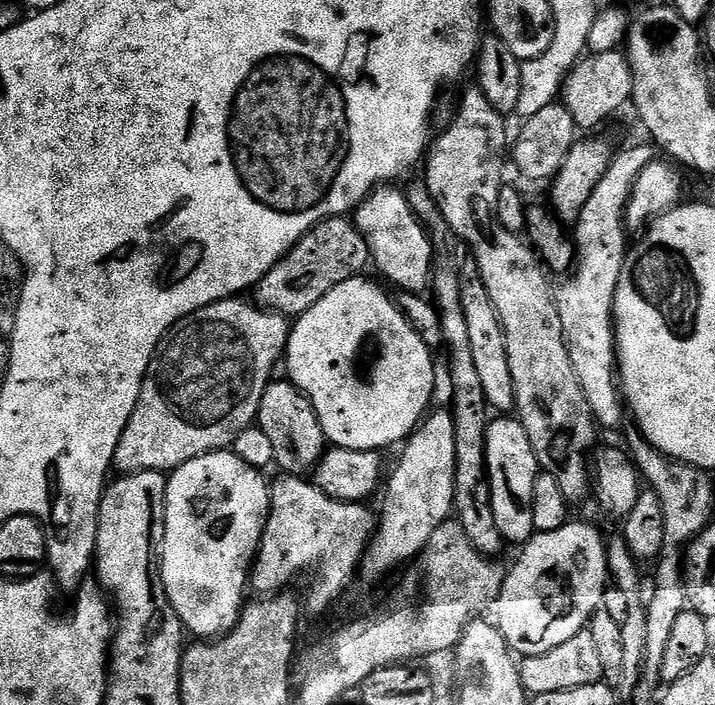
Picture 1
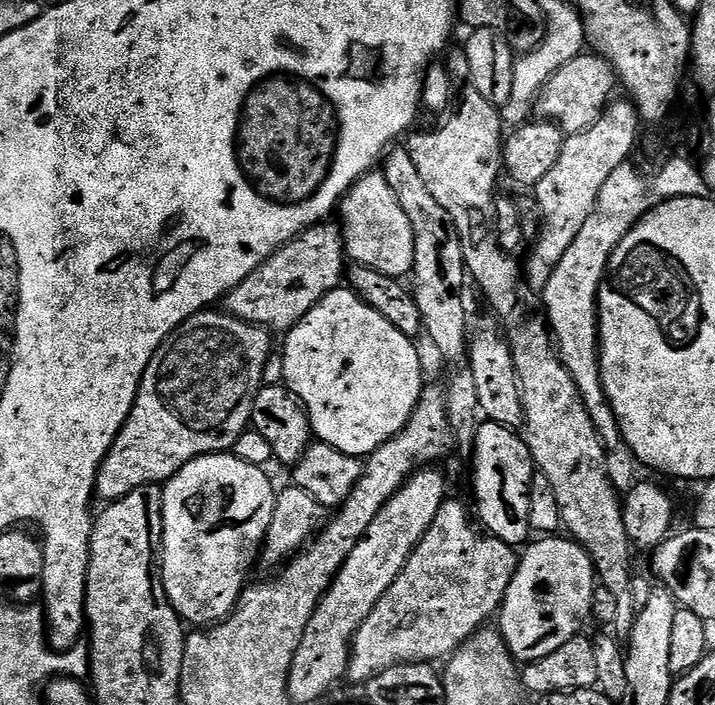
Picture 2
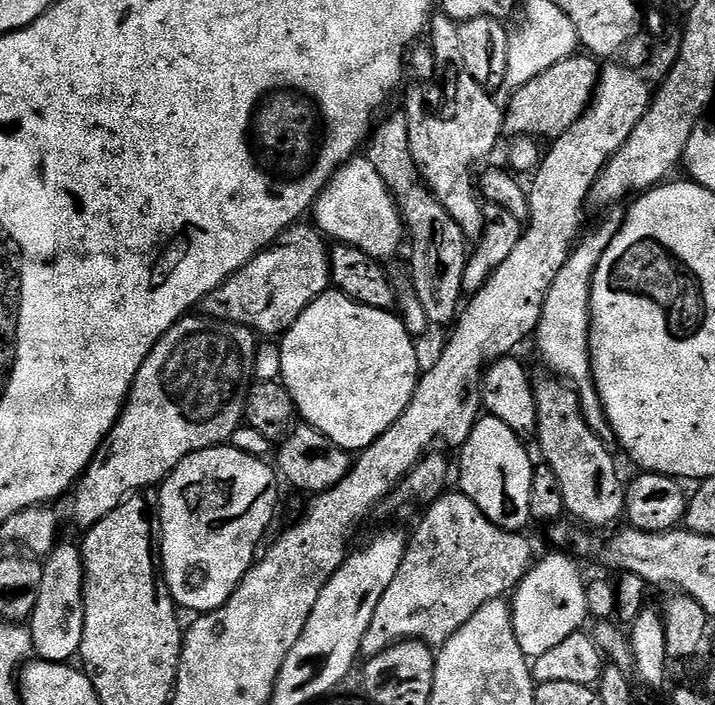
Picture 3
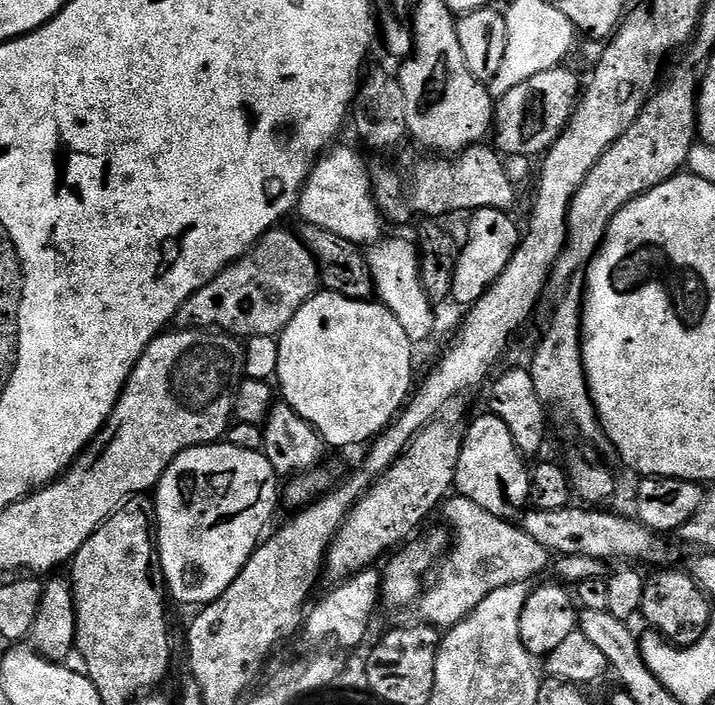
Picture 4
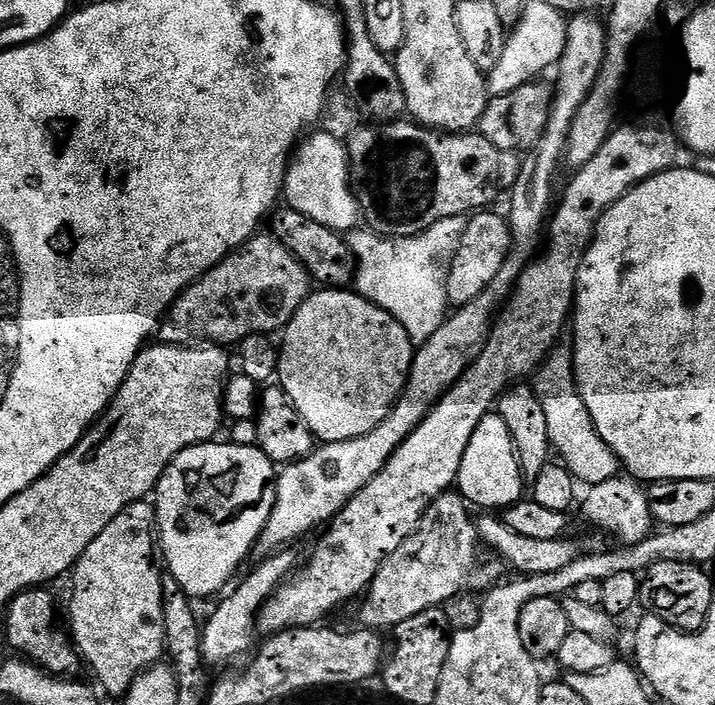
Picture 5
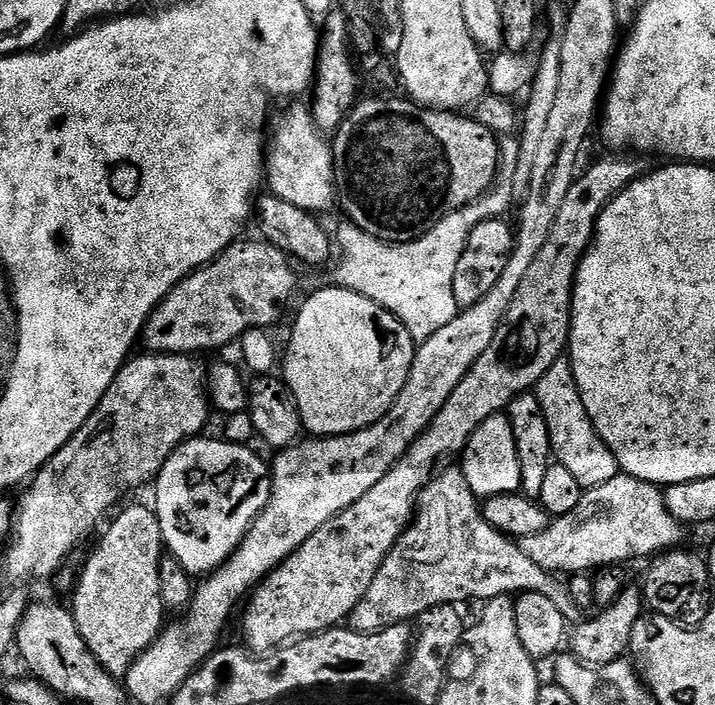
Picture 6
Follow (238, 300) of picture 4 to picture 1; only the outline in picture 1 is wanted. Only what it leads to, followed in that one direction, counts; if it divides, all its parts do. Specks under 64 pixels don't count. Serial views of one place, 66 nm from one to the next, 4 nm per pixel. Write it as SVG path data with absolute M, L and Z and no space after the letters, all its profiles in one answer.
M332 216L328 220L322 220L315 228L310 229L303 238L300 239L286 255L277 262L260 280L254 289L255 303L263 308L265 312L277 312L278 315L285 318L298 318L310 306L322 302L334 286L342 282L351 280L353 276L363 273L364 267L369 267L370 257L368 248L365 246L359 230L351 219L342 216Z

